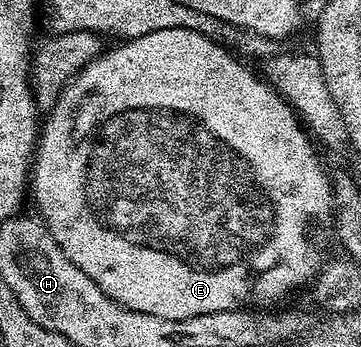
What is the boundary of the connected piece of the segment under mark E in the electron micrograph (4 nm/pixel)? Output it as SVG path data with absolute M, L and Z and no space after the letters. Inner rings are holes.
M159 29L159 33L147 33L138 39L126 39L117 46L121 47L111 48L110 46L102 51L95 61L89 63L68 83L61 96L58 97L52 111L48 112L46 119L49 120L46 123L44 120L43 126L40 128L35 156L31 164L31 197L32 200L34 197L37 201L37 207L41 210L39 212L40 218L51 233L51 237L55 237L55 241L72 263L79 265L79 269L83 269L83 273L87 273L87 277L91 277L91 281L95 281L101 286L107 297L111 297L118 305L126 307L129 311L151 313L155 317L163 317L164 319L182 319L183 317L199 317L203 313L219 313L220 311L235 311L252 307L261 309L266 305L280 304L277 302L288 291L303 286L305 282L308 284L322 266L321 251L317 248L316 241L309 236L309 226L312 225L313 219L327 218L328 220L333 214L333 185L330 176L328 174L325 176L325 167L321 164L316 149L313 148L313 145L315 146L314 140L311 138L310 132L303 126L297 111L294 110L288 99L285 99L273 87L273 84L262 78L257 71L255 73L251 68L244 67L232 55L234 54L232 50L226 49L222 44L212 39L208 39L206 35L200 35L197 31L191 29Z

